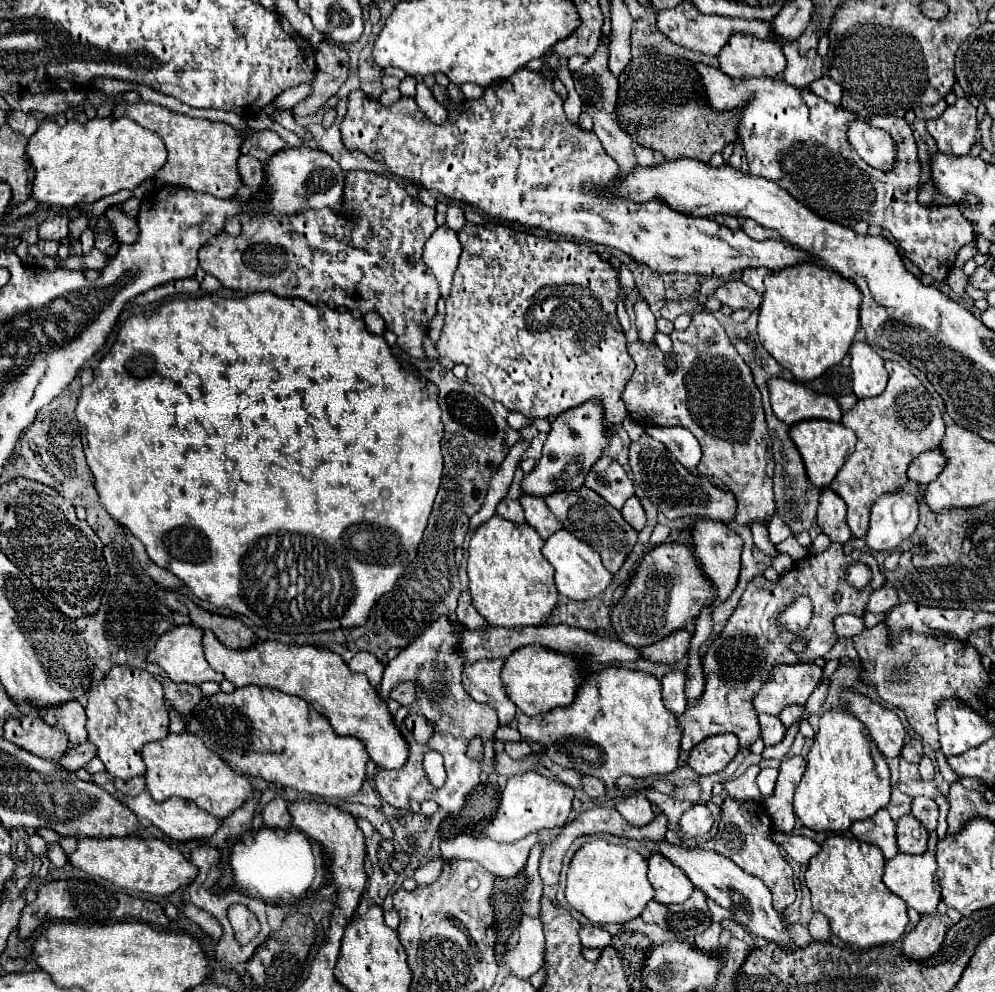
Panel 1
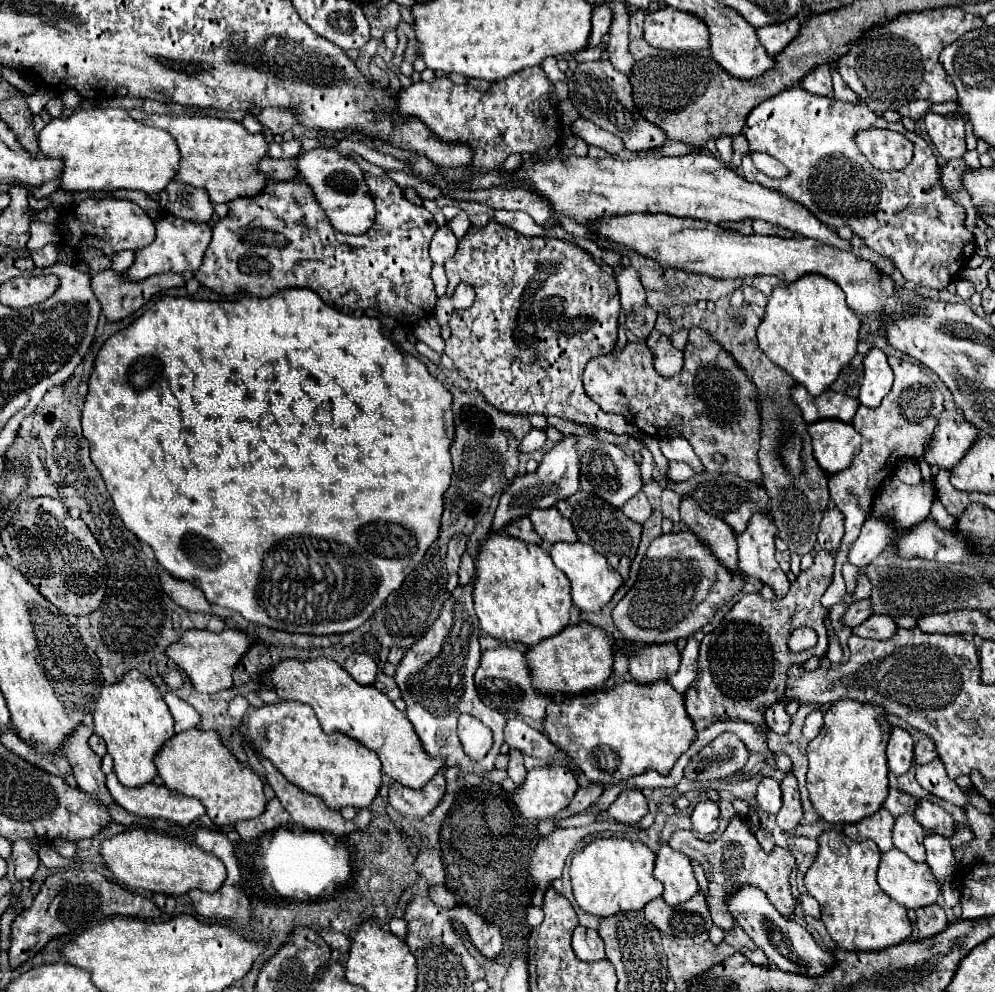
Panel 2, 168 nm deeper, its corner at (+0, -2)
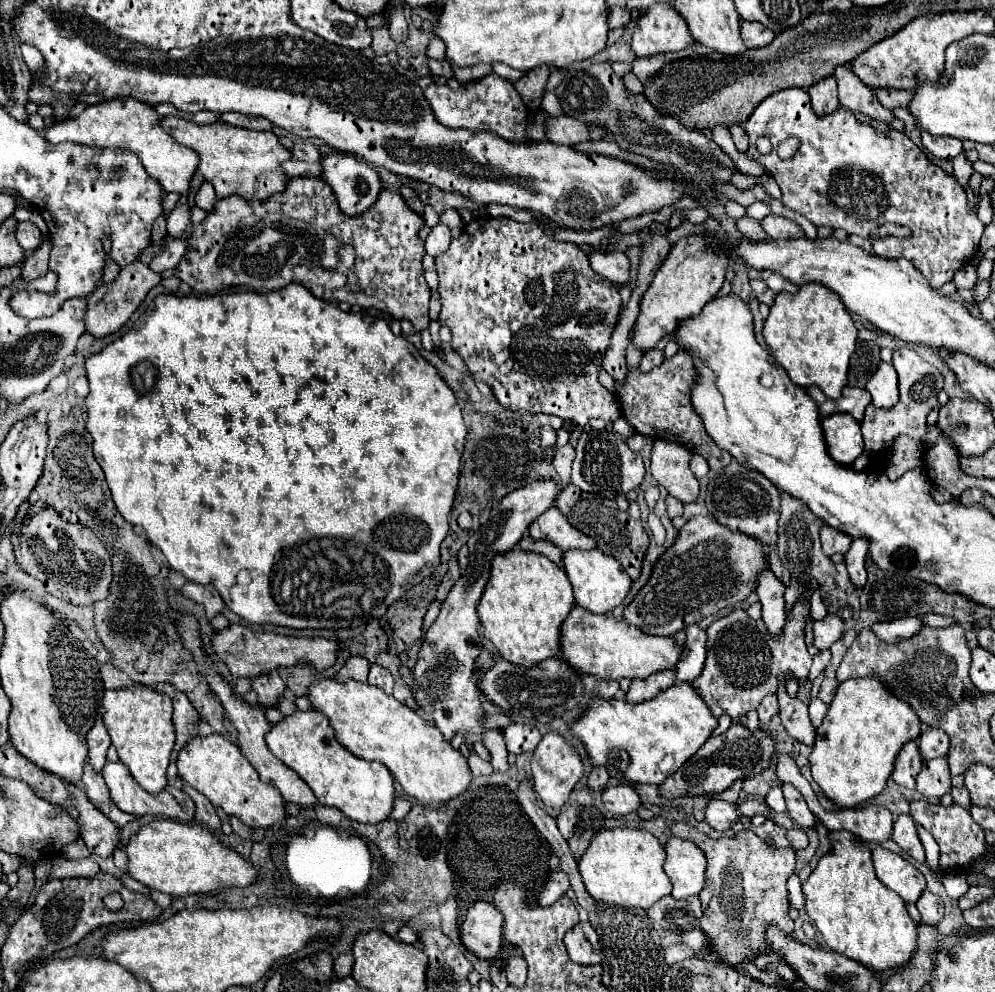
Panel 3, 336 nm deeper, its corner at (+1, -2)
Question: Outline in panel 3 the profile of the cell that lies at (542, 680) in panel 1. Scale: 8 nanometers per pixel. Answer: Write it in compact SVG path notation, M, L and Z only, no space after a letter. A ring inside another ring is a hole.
M574 606L570 616L562 624L562 658L570 662L582 674L594 674L606 680L620 678L648 678L662 670L674 670L682 658L684 646L672 636L650 636L628 624L606 614L592 614L584 608Z

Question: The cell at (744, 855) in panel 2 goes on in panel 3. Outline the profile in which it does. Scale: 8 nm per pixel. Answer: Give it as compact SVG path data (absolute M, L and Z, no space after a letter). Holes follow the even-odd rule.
M684 822L672 824L672 834L698 844L706 858L706 884L700 892L704 918L700 920L700 930L706 938L706 946L720 962L740 968L742 962L754 962L756 956L768 954L770 946L766 942L766 930L770 924L780 926L780 930L790 936L794 922L788 916L788 890L786 880L794 872L796 854L792 848L776 848L766 844L754 832L746 830L734 838L712 840L704 832Z

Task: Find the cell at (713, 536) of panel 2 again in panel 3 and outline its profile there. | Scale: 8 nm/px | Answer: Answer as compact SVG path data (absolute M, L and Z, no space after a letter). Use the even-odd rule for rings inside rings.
M664 438L654 440L650 472L670 496L684 504L694 502L700 492L698 480L690 470L690 456L692 452L678 442L668 442Z

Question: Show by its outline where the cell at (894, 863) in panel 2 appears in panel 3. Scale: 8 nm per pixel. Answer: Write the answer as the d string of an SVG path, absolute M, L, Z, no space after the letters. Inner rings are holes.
M874 846L872 864L878 880L890 890L898 892L904 902L916 902L926 888L924 874L906 858L882 846Z

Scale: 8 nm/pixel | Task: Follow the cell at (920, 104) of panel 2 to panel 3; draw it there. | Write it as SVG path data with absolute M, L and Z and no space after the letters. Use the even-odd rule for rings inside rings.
M874 88L876 98L880 100L880 104L888 110L894 110L898 106L906 108L906 104L910 102L912 92L910 90L894 90L894 88Z

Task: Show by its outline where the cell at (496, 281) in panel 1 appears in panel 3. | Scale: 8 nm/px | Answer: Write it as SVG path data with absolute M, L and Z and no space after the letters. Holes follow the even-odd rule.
M500 216L500 218L474 218L472 222L468 222L464 226L462 236L458 240L452 240L450 248L442 256L434 258L434 264L436 264L436 272L438 272L438 280L440 280L438 292L440 292L440 302L442 302L438 322L452 330L452 348L464 358L474 380L488 384L492 388L496 400L502 406L506 406L510 410L516 410L516 408L528 410L534 414L554 414L554 416L560 416L562 420L576 422L578 426L586 426L588 420L592 420L592 418L600 418L604 422L614 422L616 418L620 418L618 400L614 394L610 394L598 382L598 374L602 368L604 352L610 346L610 336L612 336L614 324L618 322L622 300L620 300L618 288L612 282L604 280L596 272L592 272L592 268L586 262L586 254L576 244L554 240L534 220L532 222L516 222L516 220L504 218L504 216Z

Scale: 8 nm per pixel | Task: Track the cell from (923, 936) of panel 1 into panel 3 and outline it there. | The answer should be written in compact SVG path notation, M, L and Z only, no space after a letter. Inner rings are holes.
M928 888L922 892L922 896L918 898L916 902L916 908L920 910L922 914L922 922L930 924L930 926L936 926L942 916L944 916L944 904L942 904L942 898L932 894Z

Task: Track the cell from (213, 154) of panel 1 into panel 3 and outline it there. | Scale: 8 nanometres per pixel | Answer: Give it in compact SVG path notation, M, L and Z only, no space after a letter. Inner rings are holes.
M166 116L162 118L162 128L180 144L196 150L200 154L198 172L212 182L218 198L232 194L242 196L244 200L266 200L282 192L288 184L288 176L282 170L282 162L292 158L290 150L284 148L274 132L256 132L246 128L236 128L228 124L194 124L184 118Z

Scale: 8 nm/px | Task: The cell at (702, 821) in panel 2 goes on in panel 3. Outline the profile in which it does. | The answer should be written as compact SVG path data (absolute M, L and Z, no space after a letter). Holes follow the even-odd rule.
M712 800L706 806L706 822L716 830L728 830L740 818L742 818L742 814L738 812L736 804L730 804L730 802L724 802L724 800Z

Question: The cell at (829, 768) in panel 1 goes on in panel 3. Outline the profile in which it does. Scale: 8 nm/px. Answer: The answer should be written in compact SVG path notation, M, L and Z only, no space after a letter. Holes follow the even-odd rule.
M866 676L866 678L850 678L842 684L838 684L834 700L830 704L830 710L822 724L816 730L816 742L810 752L810 764L812 764L812 776L818 782L818 786L824 790L824 794L840 808L854 808L872 796L880 794L892 774L894 762L902 746L910 740L916 740L920 736L920 718L914 714L910 704L902 702L888 690L880 678Z

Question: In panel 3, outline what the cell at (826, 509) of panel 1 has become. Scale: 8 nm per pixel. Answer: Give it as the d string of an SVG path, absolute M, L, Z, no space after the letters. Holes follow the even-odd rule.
M826 524L820 528L820 540L822 540L822 550L826 556L846 554L852 544L850 536L842 536L840 532L834 532L834 528L826 528Z

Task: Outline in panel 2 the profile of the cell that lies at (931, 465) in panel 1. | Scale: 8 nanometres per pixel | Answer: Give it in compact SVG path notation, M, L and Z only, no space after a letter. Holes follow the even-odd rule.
M945 410L939 418L939 428L925 450L925 462L929 466L951 470L967 452L967 448L977 440L979 430L971 426L961 412Z

